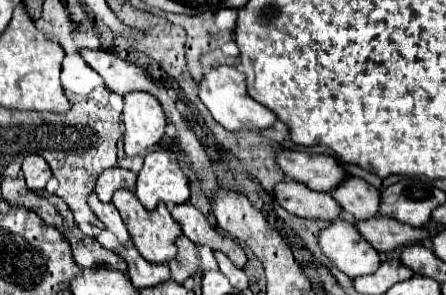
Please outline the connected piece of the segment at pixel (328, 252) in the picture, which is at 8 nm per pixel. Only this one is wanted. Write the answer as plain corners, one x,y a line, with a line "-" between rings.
336,219
332,221
328,227
324,227
318,235
318,245
324,253
326,259
330,259
330,263
340,269
342,273
346,273
348,277
358,277
358,275
368,275
368,273
374,273
378,269
378,263
380,263
380,257
378,253
370,247
370,243
362,241
358,237
358,231
352,227
350,221
346,219

